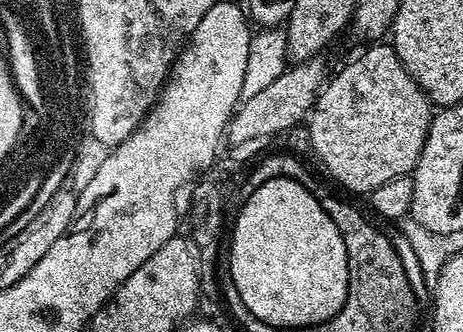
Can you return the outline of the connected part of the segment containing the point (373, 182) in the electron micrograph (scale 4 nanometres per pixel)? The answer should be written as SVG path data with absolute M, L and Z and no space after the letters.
M377 41L366 47L369 48L358 59L351 60L334 79L332 76L322 86L317 102L307 116L309 143L321 158L322 165L329 170L330 177L342 183L347 190L362 193L379 189L383 181L412 172L425 144L431 118L429 98L421 92L421 87L411 78L409 71L403 69L393 46Z

